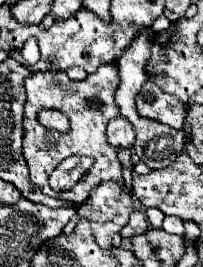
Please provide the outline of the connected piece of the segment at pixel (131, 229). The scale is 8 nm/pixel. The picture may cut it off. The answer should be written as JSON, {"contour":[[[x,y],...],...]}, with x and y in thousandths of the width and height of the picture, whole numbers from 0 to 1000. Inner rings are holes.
{"contour":[[[650,790],[640,805],[640,828],[601,850],[601,888],[650,888],[650,880],[690,880],[729,858],[729,828],[719,828],[719,805],[700,790]]]}

